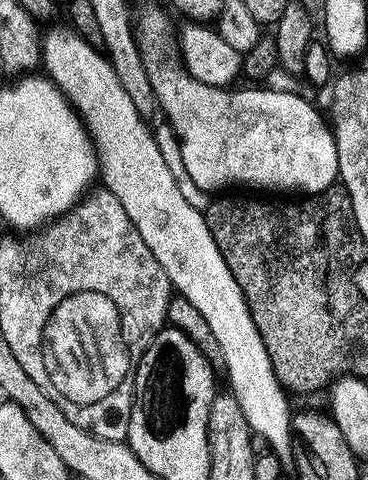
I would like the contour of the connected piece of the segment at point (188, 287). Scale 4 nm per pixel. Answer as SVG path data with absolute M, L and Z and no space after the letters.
M70 27L64 29L51 29L41 37L41 65L46 76L51 78L71 108L78 113L87 128L87 134L95 144L95 155L99 159L99 171L102 184L113 195L117 195L117 203L125 207L125 215L137 227L141 239L145 239L145 247L153 251L153 259L161 263L165 275L171 280L172 290L178 296L184 297L201 311L201 316L209 323L210 330L217 338L222 354L225 355L225 377L229 384L230 393L241 403L241 412L249 423L252 434L262 444L268 445L279 457L280 461L287 463L292 460L291 448L291 418L293 408L287 400L288 394L280 385L273 365L267 354L261 335L251 318L241 287L237 279L233 279L233 271L225 263L217 243L207 226L204 210L193 207L181 190L177 187L177 179L173 179L173 171L165 164L161 155L161 147L157 147L155 135L150 124L146 125L144 114L137 107L133 107L133 99L121 87L121 79L117 71L113 71L110 60L96 46L90 45L81 34Z

